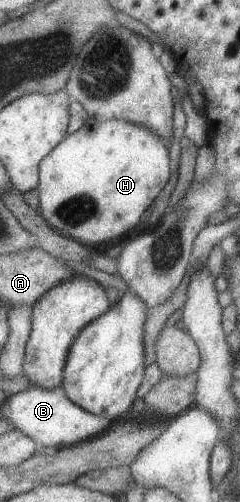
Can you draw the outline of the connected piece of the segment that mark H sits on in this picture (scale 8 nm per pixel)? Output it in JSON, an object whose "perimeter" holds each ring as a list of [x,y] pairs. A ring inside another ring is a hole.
{"perimeter":[[[92,117],[92,120],[86,120],[86,124],[76,132],[69,133],[66,140],[43,160],[40,169],[41,181],[37,188],[40,197],[39,210],[52,227],[92,249],[98,249],[104,240],[116,242],[128,230],[140,224],[144,212],[168,186],[170,176],[172,168],[168,143],[155,132],[144,125],[128,121],[112,119],[100,122]]]}

